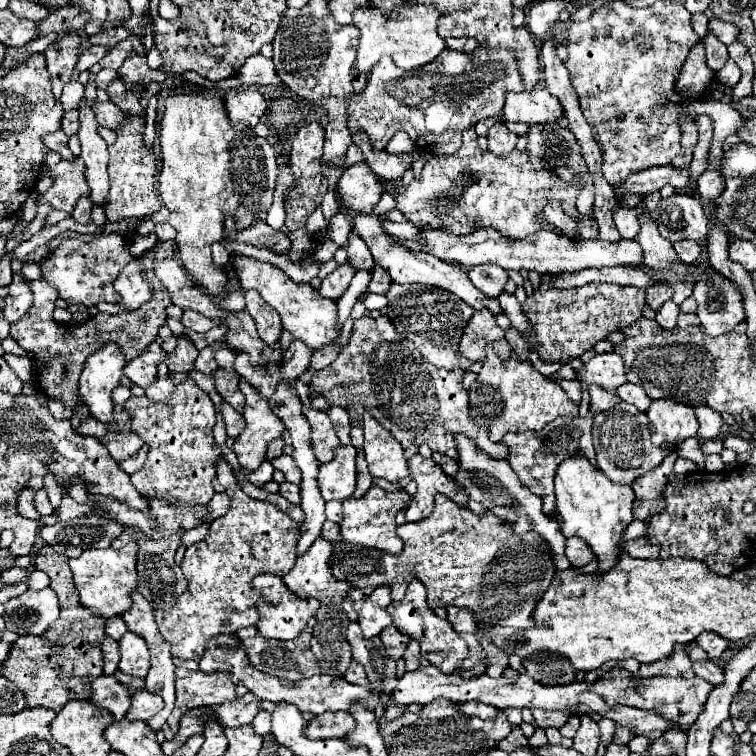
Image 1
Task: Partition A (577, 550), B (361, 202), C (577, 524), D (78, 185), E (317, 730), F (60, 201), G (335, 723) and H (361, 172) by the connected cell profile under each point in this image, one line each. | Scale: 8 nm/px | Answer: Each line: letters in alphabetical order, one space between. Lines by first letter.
A
B H
C
D F
E G

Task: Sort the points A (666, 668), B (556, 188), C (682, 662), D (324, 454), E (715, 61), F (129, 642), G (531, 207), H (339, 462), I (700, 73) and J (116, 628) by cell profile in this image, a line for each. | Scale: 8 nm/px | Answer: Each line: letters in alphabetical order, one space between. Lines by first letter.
A C
B G
D
E
F
H
I
J

